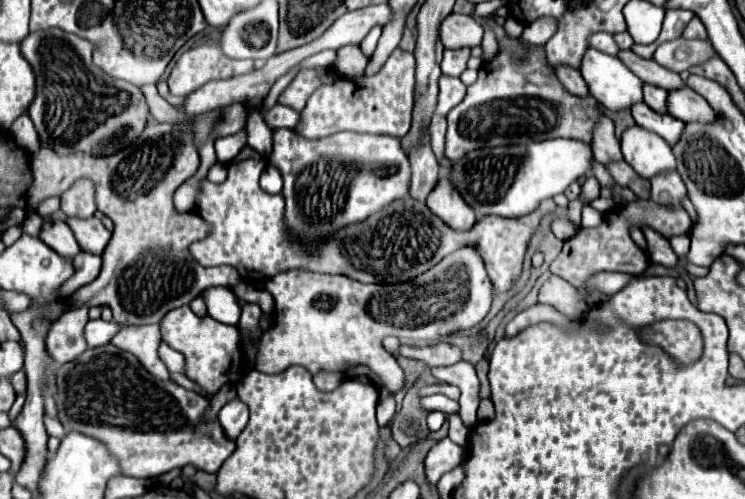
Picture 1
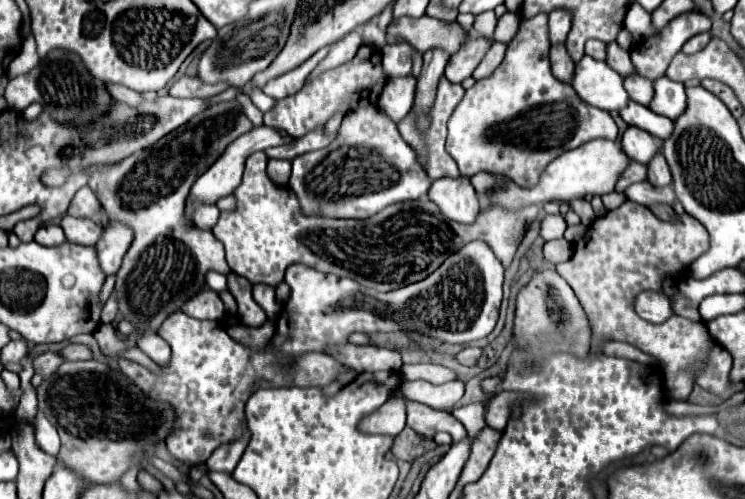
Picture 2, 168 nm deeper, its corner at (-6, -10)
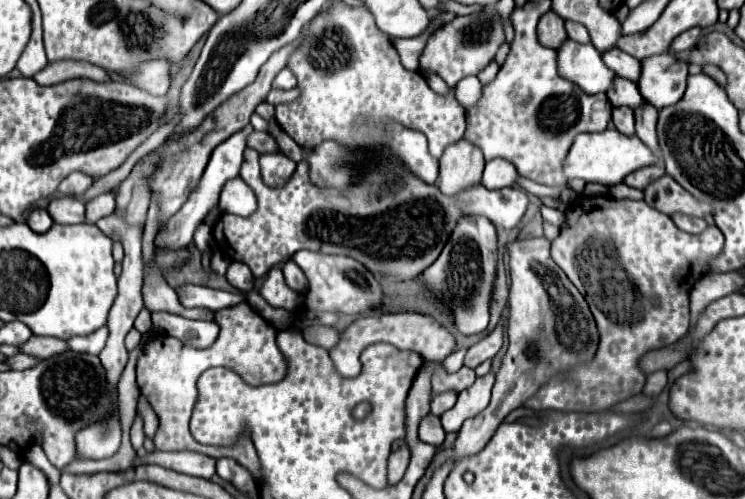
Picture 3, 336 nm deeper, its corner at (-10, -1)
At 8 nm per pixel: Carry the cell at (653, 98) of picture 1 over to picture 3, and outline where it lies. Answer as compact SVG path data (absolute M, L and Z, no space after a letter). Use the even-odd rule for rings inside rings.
M612 49L612 51L604 51L602 53L604 63L618 75L624 79L632 79L638 81L640 77L640 61L634 59L632 55L620 51L620 49Z

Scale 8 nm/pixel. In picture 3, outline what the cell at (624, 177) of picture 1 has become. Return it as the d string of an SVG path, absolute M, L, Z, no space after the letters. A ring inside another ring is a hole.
M662 175L656 179L656 183L648 185L644 189L646 203L654 207L656 211L672 217L674 213L690 215L690 217L706 217L714 213L714 207L708 203L702 203L698 199L692 199L692 195L680 187L670 175Z

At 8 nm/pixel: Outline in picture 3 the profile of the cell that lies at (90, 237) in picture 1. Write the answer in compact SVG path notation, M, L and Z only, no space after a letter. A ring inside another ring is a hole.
M58 197L48 205L48 213L54 223L84 223L84 203L74 197Z

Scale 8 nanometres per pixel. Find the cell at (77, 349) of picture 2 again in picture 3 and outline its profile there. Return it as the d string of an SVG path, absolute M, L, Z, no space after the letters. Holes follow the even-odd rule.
M32 335L26 343L18 345L18 349L20 349L20 353L34 355L36 359L48 359L52 355L64 353L68 349L68 345L66 345L66 341L56 339L56 337L36 337L36 335Z

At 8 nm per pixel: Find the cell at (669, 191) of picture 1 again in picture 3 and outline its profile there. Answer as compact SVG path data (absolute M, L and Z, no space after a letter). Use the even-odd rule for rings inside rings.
M644 103L634 109L636 117L636 135L652 149L654 155L660 157L660 147L656 143L656 119L658 119L658 109L652 107L650 103Z

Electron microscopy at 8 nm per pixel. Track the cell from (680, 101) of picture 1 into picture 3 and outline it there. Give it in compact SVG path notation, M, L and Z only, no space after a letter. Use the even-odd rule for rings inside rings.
M652 55L642 61L642 71L638 79L640 95L662 109L682 99L686 89L688 63L676 59L674 55Z

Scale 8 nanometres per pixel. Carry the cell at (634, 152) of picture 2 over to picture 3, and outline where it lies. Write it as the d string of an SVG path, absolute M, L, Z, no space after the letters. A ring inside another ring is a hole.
M612 107L612 121L620 133L634 133L634 111L630 107Z

